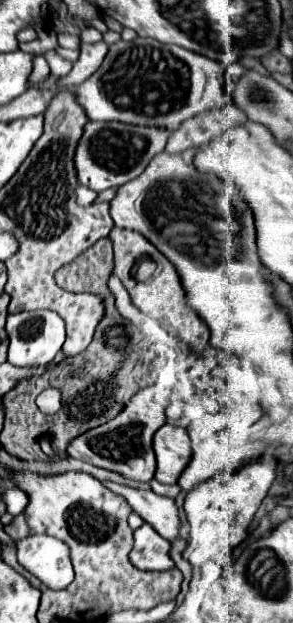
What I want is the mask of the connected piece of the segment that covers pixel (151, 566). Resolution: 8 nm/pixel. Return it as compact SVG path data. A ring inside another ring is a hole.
M143 524L133 532L133 548L129 552L129 560L139 570L169 570L173 568L173 560L169 558L169 542L161 538L151 526Z

